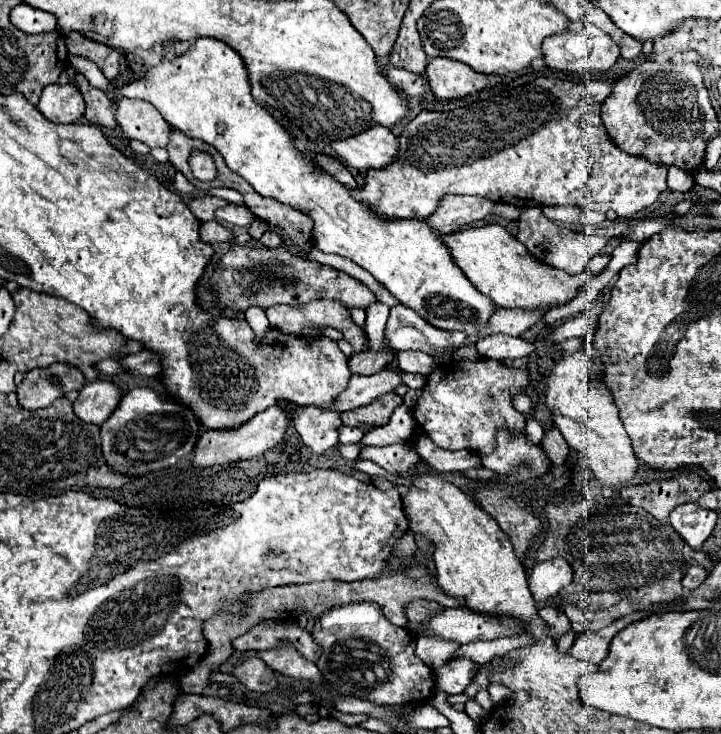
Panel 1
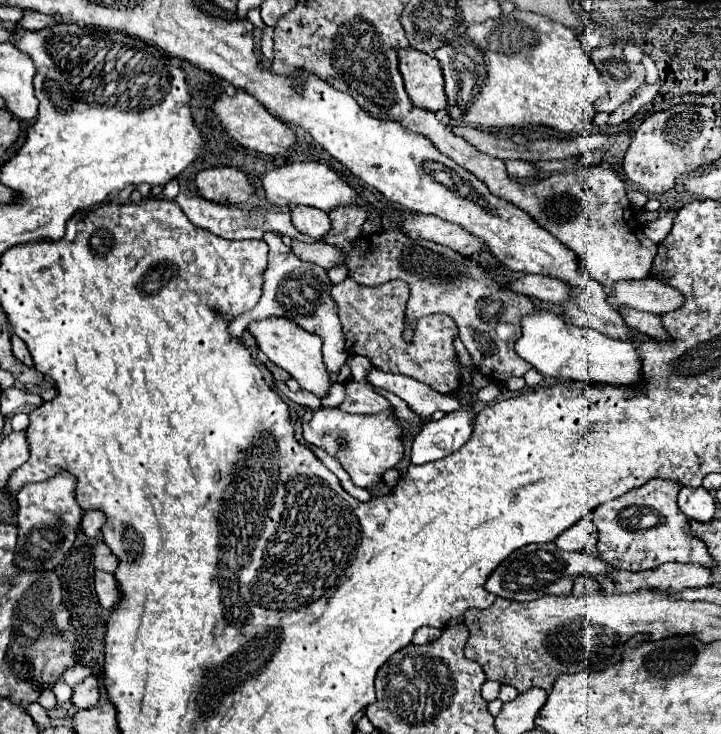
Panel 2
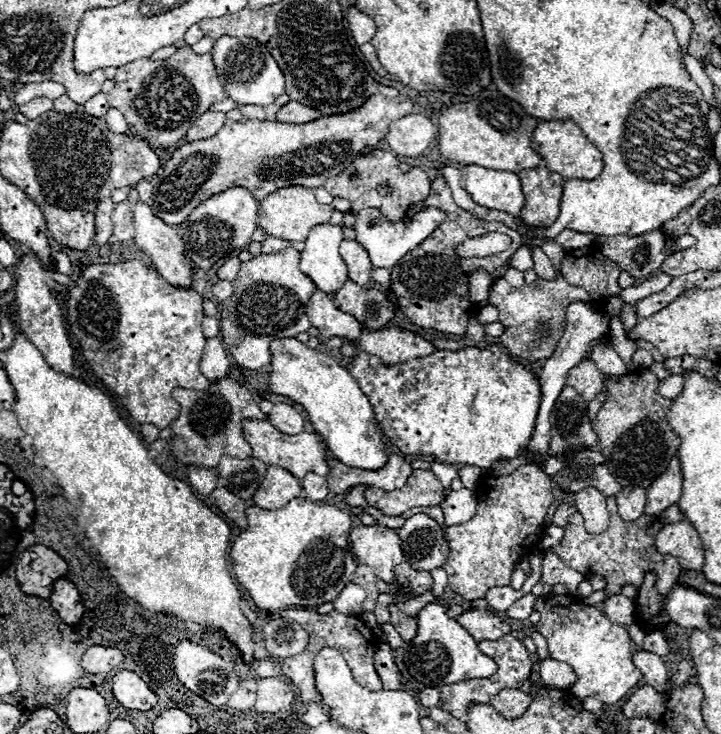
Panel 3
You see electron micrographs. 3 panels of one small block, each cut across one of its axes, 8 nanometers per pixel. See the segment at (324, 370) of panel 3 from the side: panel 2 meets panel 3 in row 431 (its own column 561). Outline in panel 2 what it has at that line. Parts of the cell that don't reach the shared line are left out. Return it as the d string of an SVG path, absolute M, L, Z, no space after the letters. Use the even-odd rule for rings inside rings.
M536 310L522 318L522 336L516 342L516 352L540 374L560 380L594 380L612 386L642 382L640 358L634 344L604 336L594 328L568 324L560 314L550 310Z

